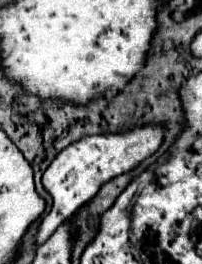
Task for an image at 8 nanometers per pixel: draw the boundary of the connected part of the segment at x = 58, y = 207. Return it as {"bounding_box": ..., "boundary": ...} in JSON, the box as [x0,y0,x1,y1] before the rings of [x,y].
{"bounding_box":[35,125,163,245],"boundary":[[[145,125],[141,129],[133,129],[127,133],[83,137],[71,143],[69,147],[65,147],[43,173],[43,187],[53,197],[53,207],[39,223],[35,233],[35,243],[43,245],[63,221],[67,221],[83,203],[87,203],[99,191],[103,183],[107,183],[109,179],[121,173],[131,171],[143,159],[153,155],[161,147],[161,137],[163,137],[163,129],[159,129],[159,125]]]}

